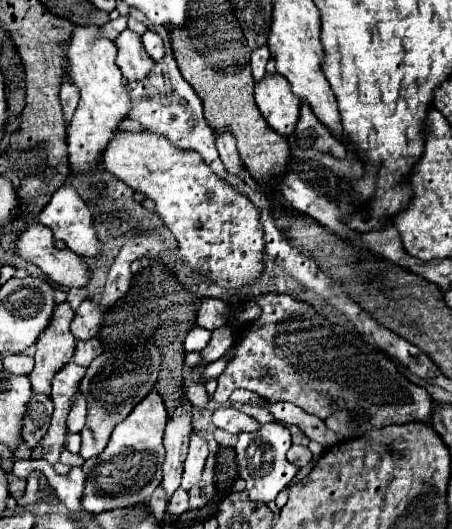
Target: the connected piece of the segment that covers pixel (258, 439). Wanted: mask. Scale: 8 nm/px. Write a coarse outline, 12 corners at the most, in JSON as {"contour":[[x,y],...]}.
{"contour":[[278,420],[240,432],[238,472],[256,502],[270,502],[298,468]]}

